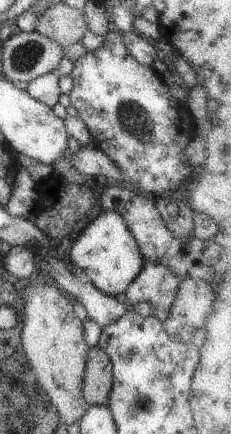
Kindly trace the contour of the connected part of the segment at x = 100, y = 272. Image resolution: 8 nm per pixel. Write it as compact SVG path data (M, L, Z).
M102 211L72 241L69 259L83 271L84 278L89 279L100 292L110 296L123 293L140 274L145 261L126 221L119 213L108 211Z

